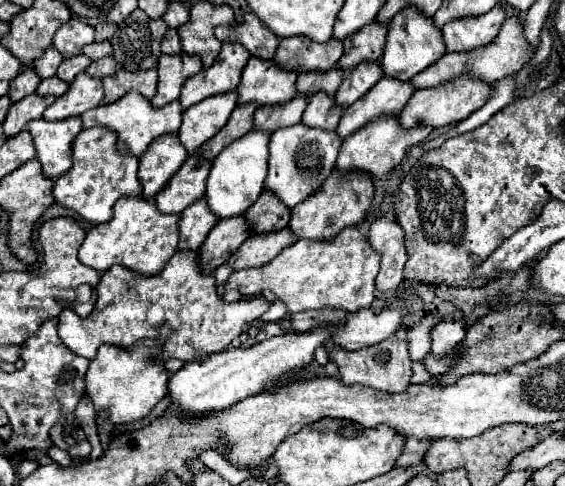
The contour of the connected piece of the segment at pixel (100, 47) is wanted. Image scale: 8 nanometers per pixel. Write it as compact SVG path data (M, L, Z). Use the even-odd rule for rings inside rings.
M94 42L86 48L82 48L82 54L86 54L90 60L100 60L100 58L112 54L112 44L110 42Z

